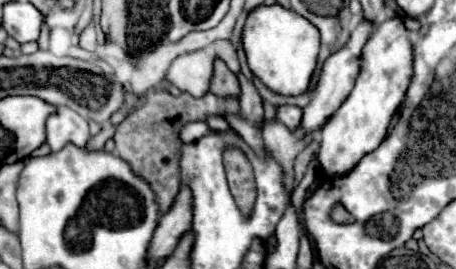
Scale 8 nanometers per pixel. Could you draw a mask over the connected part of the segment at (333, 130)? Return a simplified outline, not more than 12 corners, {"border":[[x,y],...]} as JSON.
{"border":[[397,18],[363,48],[351,94],[321,128],[325,176],[383,142],[413,48]]}

